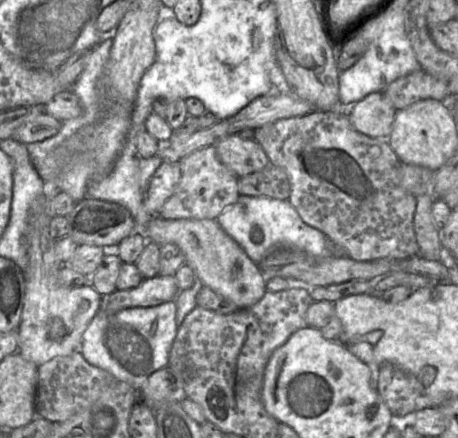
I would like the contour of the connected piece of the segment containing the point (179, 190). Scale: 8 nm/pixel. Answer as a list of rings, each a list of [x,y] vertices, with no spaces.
[[[214,145],[187,155],[180,161],[181,178],[173,195],[164,203],[156,217],[163,219],[216,219],[224,208],[239,197],[239,177],[226,167]]]

